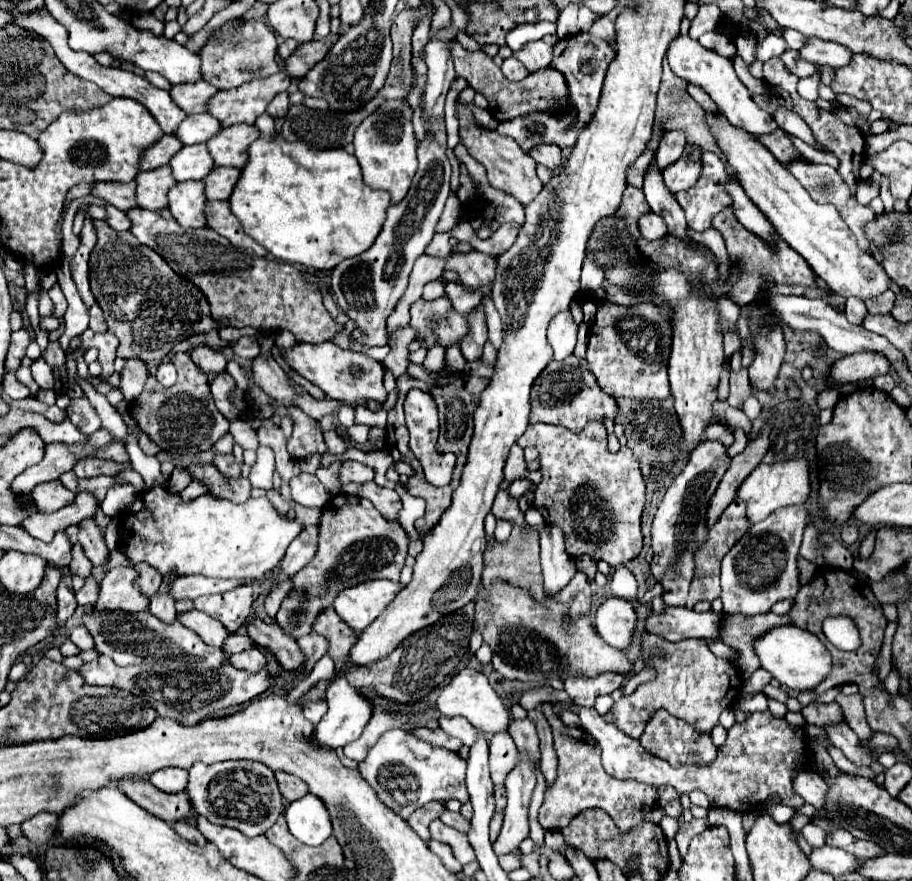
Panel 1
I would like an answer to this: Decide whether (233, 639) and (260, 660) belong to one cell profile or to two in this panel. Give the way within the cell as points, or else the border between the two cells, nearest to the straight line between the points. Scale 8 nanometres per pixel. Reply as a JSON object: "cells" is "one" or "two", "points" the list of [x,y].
{"cells":"two","points":[[229,655],[239,654],[244,652],[244,650],[249,650],[250,648],[256,646]]}

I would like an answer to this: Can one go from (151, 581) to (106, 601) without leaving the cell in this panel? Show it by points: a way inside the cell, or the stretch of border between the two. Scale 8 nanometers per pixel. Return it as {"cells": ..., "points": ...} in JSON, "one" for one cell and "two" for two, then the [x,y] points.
{"cells":"two","points":[[132,566],[139,572],[139,578],[135,579],[135,585],[138,585],[141,591],[148,593]]}

